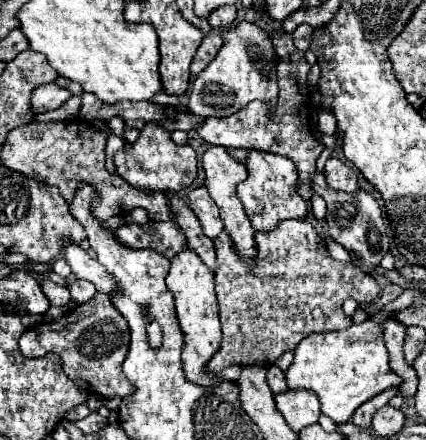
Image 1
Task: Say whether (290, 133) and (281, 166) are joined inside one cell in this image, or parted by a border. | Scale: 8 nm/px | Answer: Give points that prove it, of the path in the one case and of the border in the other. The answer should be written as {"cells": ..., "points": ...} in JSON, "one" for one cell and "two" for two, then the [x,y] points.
{"cells":"two","points":[[250,150],[261,150],[265,153],[287,156],[293,161],[298,171],[297,191],[309,203]]}

